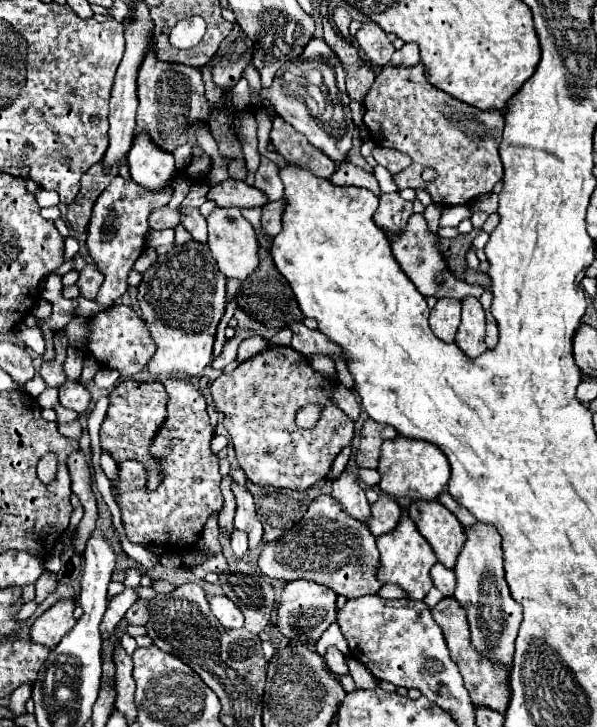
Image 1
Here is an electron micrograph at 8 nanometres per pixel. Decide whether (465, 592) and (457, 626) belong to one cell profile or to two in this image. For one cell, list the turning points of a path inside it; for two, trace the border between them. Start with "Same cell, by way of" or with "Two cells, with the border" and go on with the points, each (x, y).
Two cells, with the border (453, 596), (466, 610), (472, 645), (478, 650), (478, 653), (485, 655), (491, 662), (503, 665), (503, 668), (506, 668), (508, 677)

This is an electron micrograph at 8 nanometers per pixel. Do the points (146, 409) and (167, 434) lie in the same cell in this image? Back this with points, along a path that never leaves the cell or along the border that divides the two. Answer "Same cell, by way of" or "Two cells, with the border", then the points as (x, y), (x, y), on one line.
Two cells, with the border (157, 488), (161, 481), (161, 475), (159, 467), (155, 464), (155, 459), (150, 455), (149, 446), (167, 415), (168, 394), (166, 393), (163, 381)

